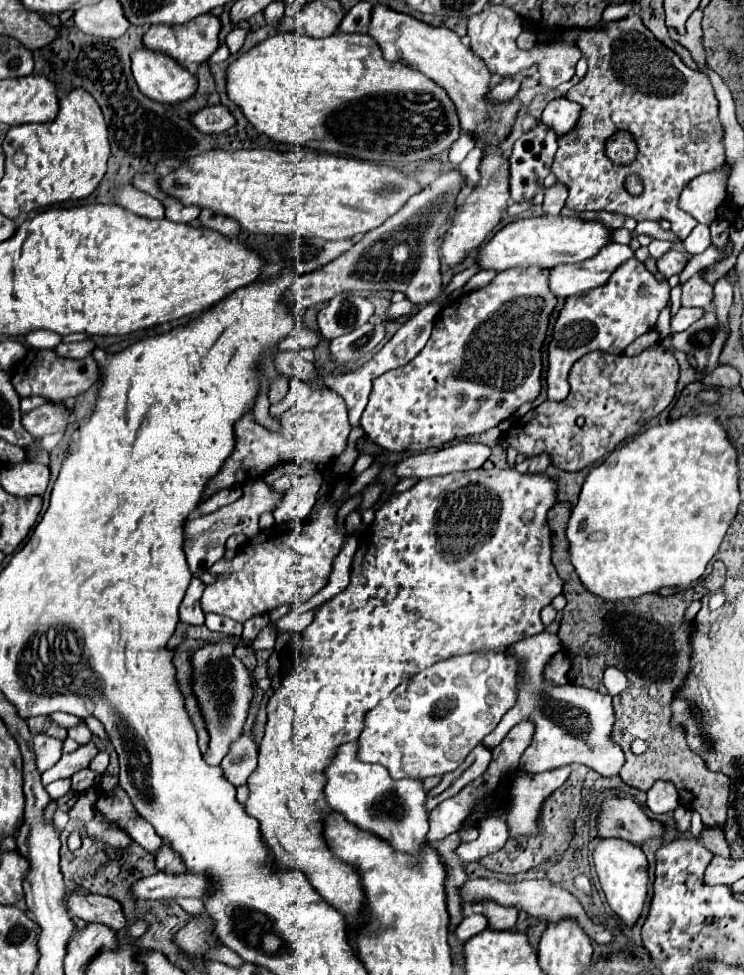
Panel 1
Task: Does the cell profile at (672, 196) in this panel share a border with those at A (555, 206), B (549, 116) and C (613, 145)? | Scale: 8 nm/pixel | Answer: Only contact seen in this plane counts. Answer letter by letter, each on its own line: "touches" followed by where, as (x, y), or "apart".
A: touches (567, 190)
B: touches (580, 114)
C: touches (634, 144)

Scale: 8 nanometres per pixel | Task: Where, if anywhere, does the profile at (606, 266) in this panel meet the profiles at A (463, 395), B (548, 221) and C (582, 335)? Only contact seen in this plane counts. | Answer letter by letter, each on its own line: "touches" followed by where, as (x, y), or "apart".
A: touches (549, 285)
B: touches (583, 260)
C: touches (603, 284)

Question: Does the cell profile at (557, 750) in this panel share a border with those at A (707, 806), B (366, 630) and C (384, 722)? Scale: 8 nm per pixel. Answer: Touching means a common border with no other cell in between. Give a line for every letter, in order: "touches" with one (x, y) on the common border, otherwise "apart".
A: touches (614, 739)
B: touches (526, 637)
C: touches (517, 692)

